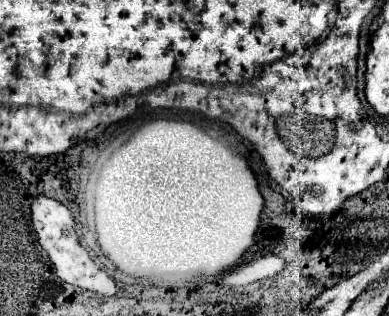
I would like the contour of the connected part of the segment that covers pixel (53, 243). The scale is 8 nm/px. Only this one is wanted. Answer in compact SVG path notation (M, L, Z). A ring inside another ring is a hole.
M38 196L30 204L30 210L32 210L30 216L32 216L32 226L38 234L38 242L48 252L48 256L54 264L54 272L60 280L74 284L78 288L90 290L90 292L104 294L104 296L114 296L118 292L114 280L102 268L98 268L94 264L94 260L88 256L88 252L78 244L78 238L76 238L76 232L74 232L72 212L64 204L60 204L54 198L48 198L48 196Z

